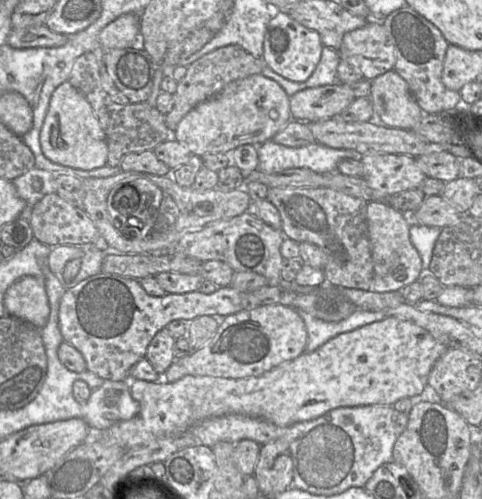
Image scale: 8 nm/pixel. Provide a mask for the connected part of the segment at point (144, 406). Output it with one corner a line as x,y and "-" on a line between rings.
388,316
381,321
373,322
356,330
345,332
332,338
317,350
311,353
303,353
299,357
284,362
279,366
273,368
267,373
264,373
258,377
249,377
242,379
227,379
216,377
204,377
204,376
185,376
174,383
168,383
163,380
156,382
148,382
144,380
131,379
129,382
129,390
133,399
140,404
140,412
132,419
122,421
114,424
112,427
103,430
101,432
92,432
92,436
89,439
99,440
103,445
118,445
123,449
131,449
134,447
145,447
149,444
155,443
158,440
166,438
177,438
186,433
190,428
202,421
220,417
228,414
240,414
251,417
258,417
274,423
277,426
290,426
295,423
313,420
319,416
339,407
355,407
365,405
393,405
400,399
417,397
424,391
428,384
428,375
436,363
436,361
446,352
448,348
438,342
428,331
406,320
399,319
397,317

